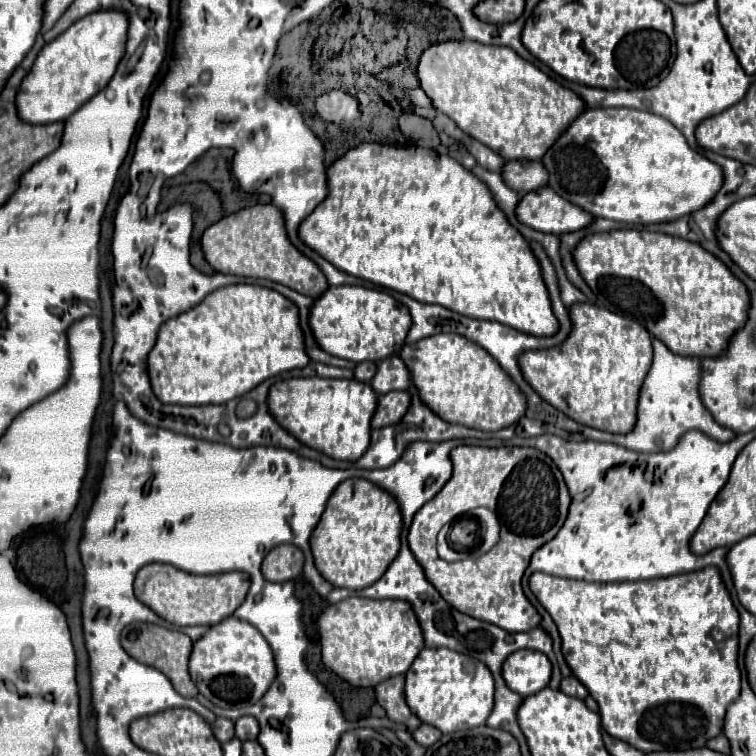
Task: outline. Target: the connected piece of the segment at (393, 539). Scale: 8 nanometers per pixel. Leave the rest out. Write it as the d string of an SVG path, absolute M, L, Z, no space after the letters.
M345 479L343 483L337 485L333 495L329 497L329 503L325 505L325 513L321 515L317 527L313 529L313 535L309 539L317 571L333 587L345 587L345 589L369 587L385 573L385 569L391 565L391 561L399 553L401 523L403 521L401 521L399 505L387 491L379 489L377 485L373 485L367 479Z

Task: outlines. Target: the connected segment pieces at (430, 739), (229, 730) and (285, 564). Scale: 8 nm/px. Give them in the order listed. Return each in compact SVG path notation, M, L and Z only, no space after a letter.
M419 725L417 731L413 731L411 735L413 735L413 739L415 739L419 745L431 747L431 745L437 743L437 739L441 737L441 731L437 731L437 729L431 727L431 725Z
M217 717L217 719L213 721L211 729L213 729L213 735L215 735L215 739L217 739L219 743L225 743L225 741L233 739L233 735L235 735L235 725L233 725L233 721L223 719L223 717Z
M277 545L263 559L261 573L267 581L283 583L299 577L303 571L303 553L295 545Z

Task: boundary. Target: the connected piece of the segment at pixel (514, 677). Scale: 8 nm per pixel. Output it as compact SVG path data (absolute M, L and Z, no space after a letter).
M521 649L505 659L501 673L509 689L527 697L549 685L551 663L541 651Z

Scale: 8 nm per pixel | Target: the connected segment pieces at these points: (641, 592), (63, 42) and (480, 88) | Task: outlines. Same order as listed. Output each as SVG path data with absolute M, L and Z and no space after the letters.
M705 567L691 573L671 575L671 577L659 577L649 581L623 581L623 583L589 583L589 581L577 581L577 579L563 579L553 577L547 573L533 573L529 577L529 589L539 599L539 603L549 611L551 619L555 621L559 635L561 635L561 653L571 667L573 675L585 683L589 695L599 705L599 717L603 729L629 743L631 747L637 747L643 753L651 751L683 751L683 749L697 749L705 747L707 739L713 739L723 729L723 719L729 703L735 701L735 697L741 691L741 671L737 667L737 645L739 645L739 615L733 607L733 601L721 583L717 567Z
M97 11L73 23L51 43L45 43L17 91L17 111L21 111L21 119L25 119L25 123L65 121L99 93L121 61L127 25L127 17L121 11Z
M469 39L445 41L425 49L417 65L417 79L421 89L431 97L431 103L437 111L451 117L459 129L463 129L467 135L481 141L489 149L497 151L497 155L501 155L505 161L541 159L541 155L545 155L545 151L565 131L571 119L575 119L577 113L585 109L581 97L549 79L533 63L521 59L513 49L499 45L481 45Z

